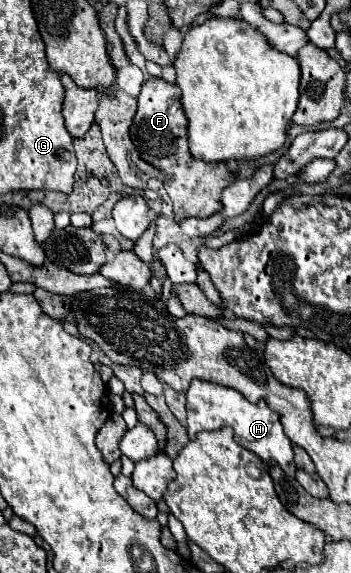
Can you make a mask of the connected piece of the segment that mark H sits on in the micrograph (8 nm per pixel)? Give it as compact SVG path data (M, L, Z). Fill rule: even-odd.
M193 380L189 390L187 390L187 432L189 438L193 440L199 432L203 430L219 430L231 426L233 428L233 440L257 454L261 460L275 460L287 476L295 476L295 462L293 462L293 444L287 438L279 416L269 410L265 402L255 402L251 404L233 388L217 386L213 382L205 380Z

